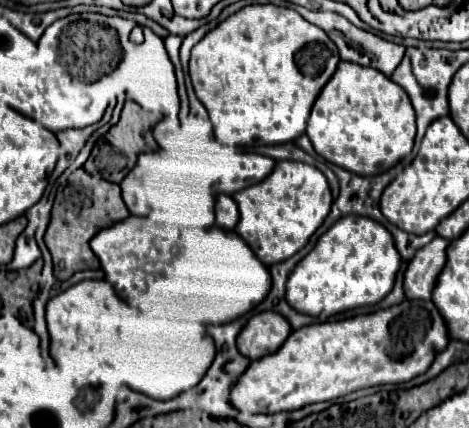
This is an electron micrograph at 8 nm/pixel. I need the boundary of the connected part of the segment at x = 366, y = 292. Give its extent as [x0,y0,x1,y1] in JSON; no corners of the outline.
[286,214,402,320]

